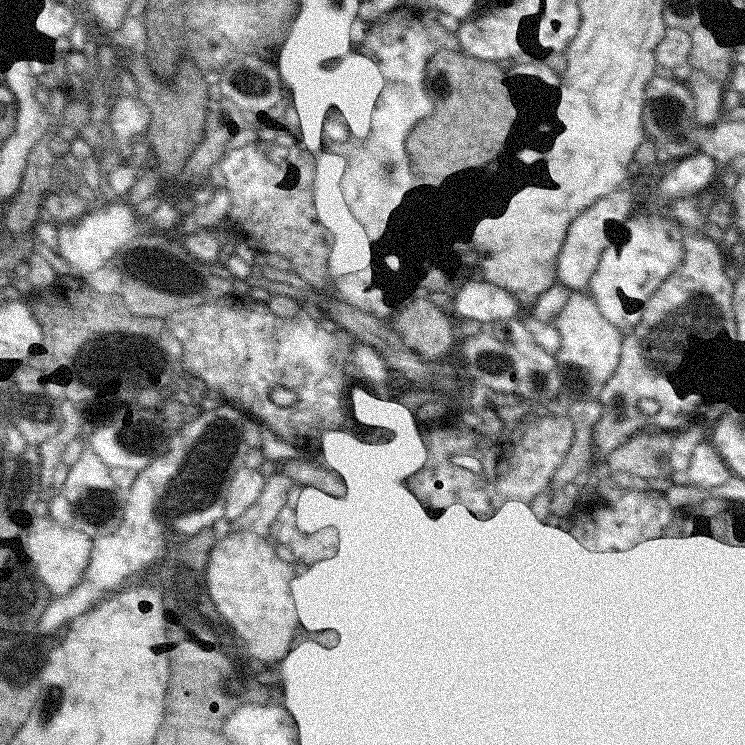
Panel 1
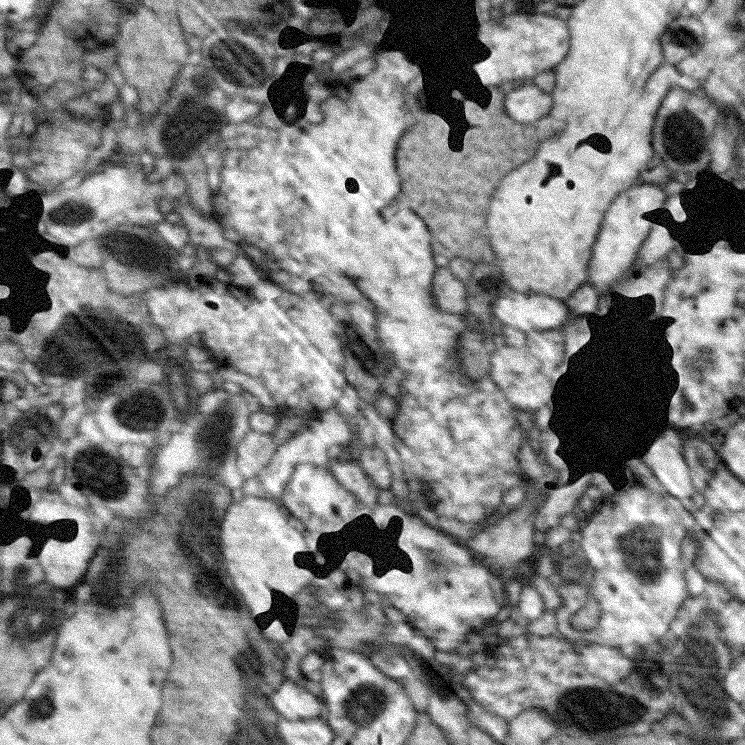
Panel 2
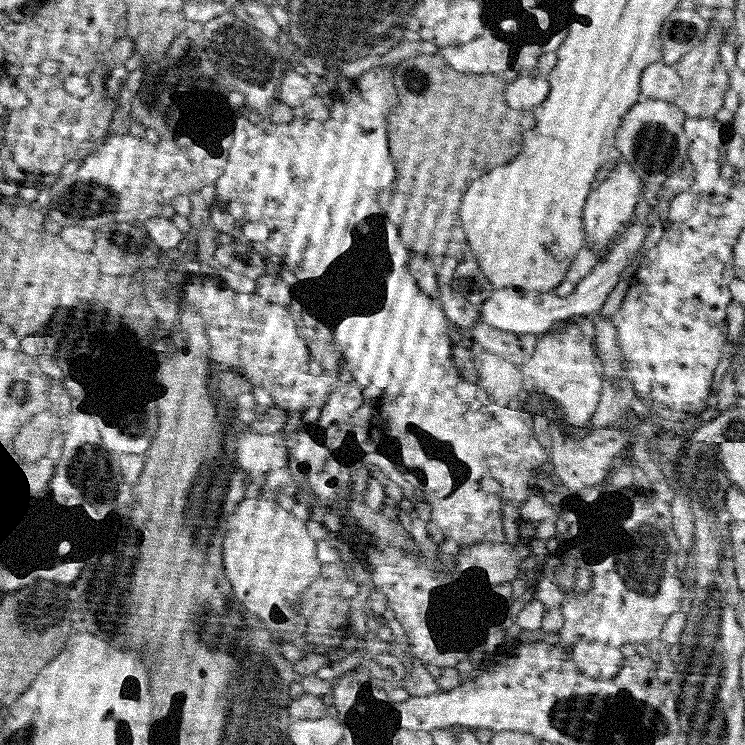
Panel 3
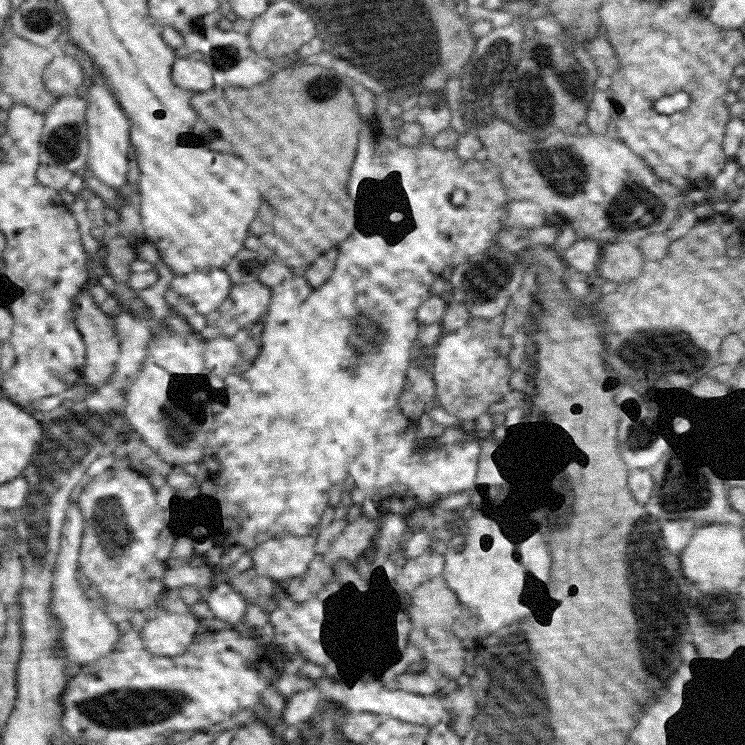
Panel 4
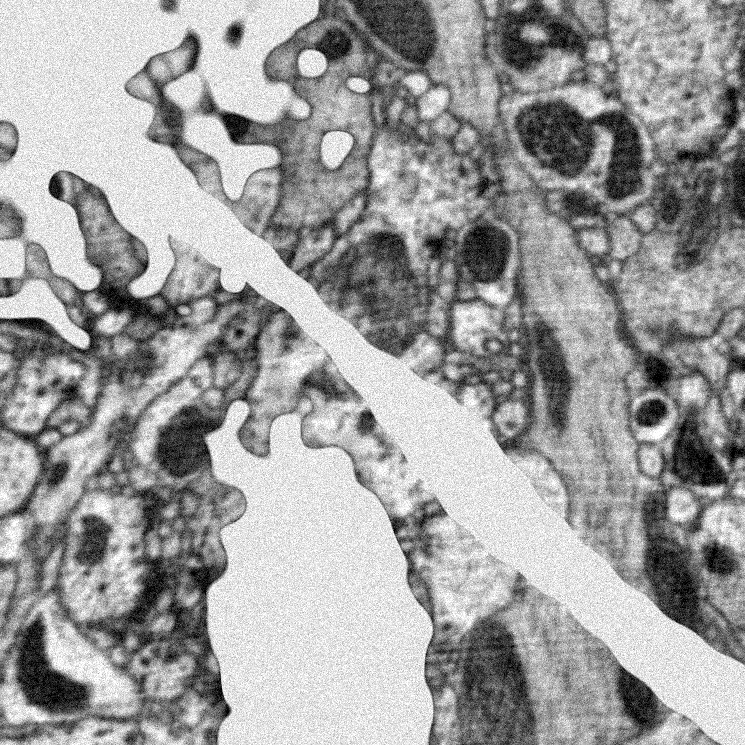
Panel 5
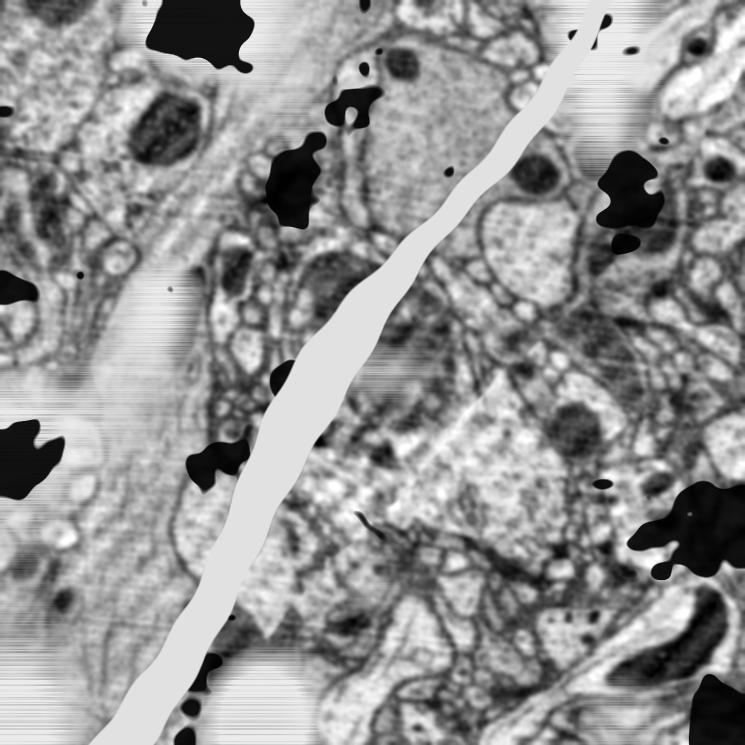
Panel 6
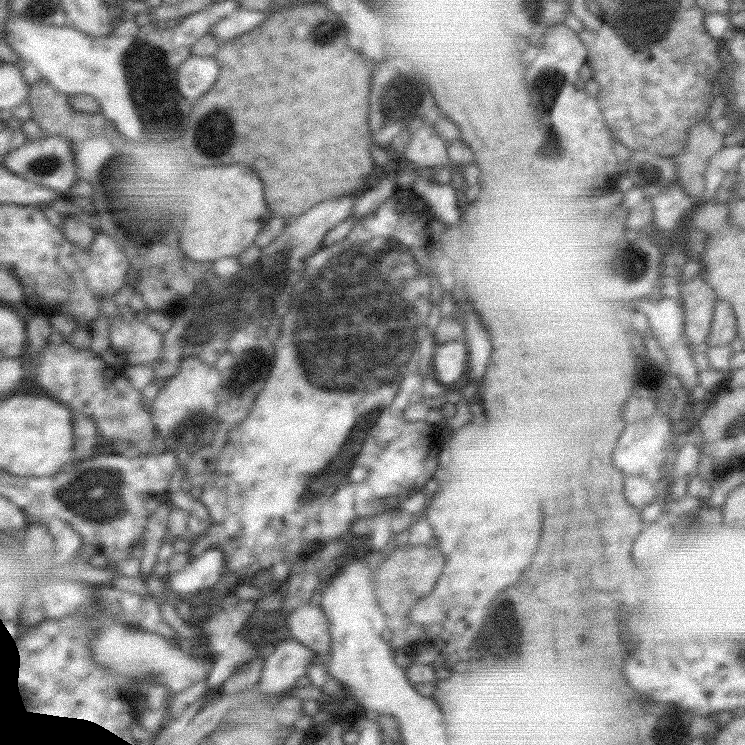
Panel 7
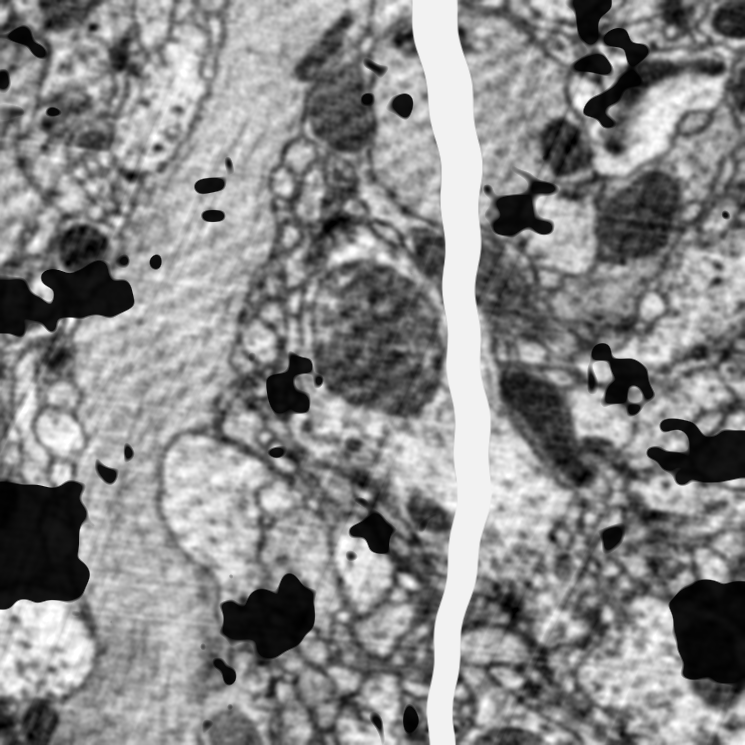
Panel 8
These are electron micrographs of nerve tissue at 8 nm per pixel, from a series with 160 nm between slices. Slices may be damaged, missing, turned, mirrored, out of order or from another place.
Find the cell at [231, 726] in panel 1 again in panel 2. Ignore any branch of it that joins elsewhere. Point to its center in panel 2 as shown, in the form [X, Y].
[291, 702]

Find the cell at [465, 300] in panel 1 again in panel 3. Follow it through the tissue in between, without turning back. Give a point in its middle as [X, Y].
[512, 309]

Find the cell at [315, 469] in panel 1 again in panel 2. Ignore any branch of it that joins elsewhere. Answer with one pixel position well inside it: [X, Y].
[352, 477]

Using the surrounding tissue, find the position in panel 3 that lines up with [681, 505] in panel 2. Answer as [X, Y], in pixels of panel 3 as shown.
[683, 513]

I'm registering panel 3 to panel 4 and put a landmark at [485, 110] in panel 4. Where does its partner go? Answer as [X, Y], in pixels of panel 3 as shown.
[249, 92]

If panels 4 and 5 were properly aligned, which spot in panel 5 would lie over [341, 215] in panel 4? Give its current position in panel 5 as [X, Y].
[351, 183]

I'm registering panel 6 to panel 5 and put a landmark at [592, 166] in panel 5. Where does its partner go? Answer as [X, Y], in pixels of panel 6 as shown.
[127, 178]

